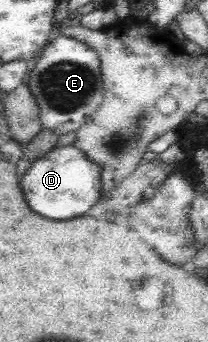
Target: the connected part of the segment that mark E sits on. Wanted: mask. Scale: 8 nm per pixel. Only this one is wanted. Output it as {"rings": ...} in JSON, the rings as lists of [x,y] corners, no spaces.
{"rings":[[[62,34],[49,41],[38,54],[27,81],[39,108],[41,125],[59,136],[78,130],[103,99],[99,54],[89,44]]]}

